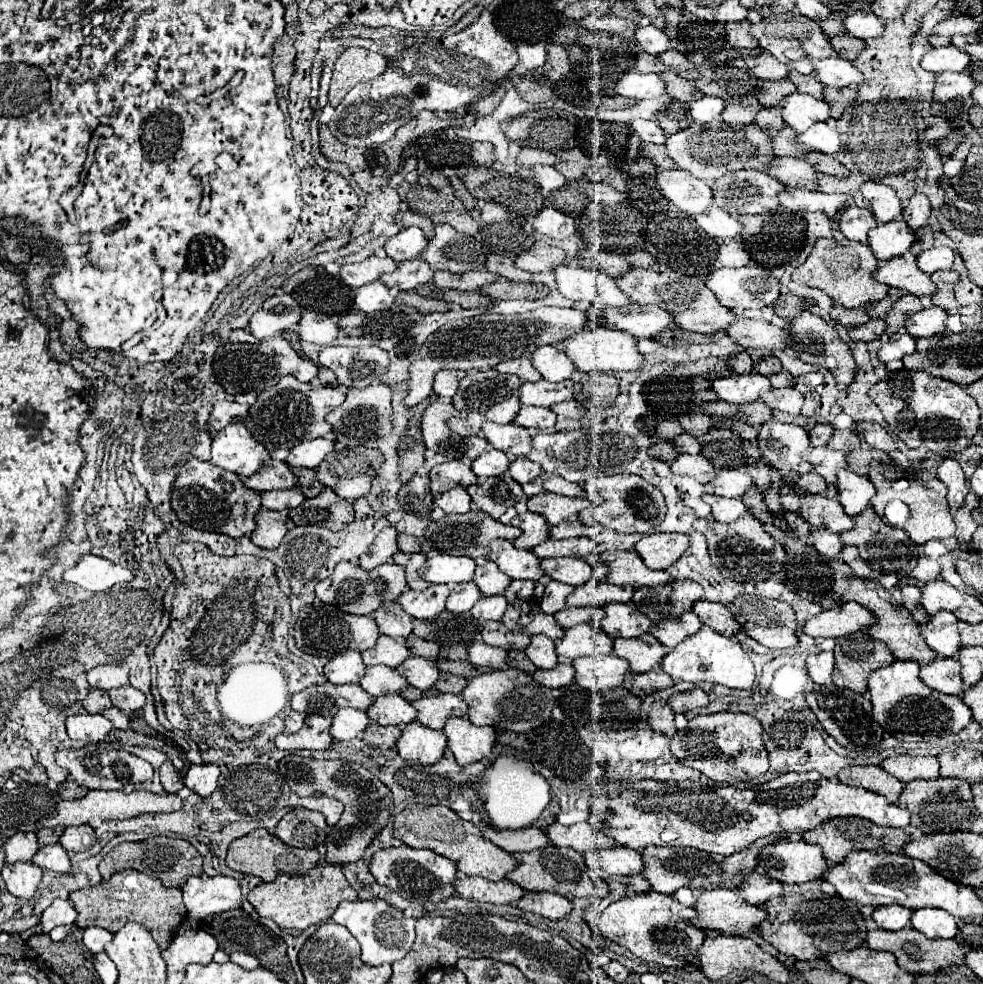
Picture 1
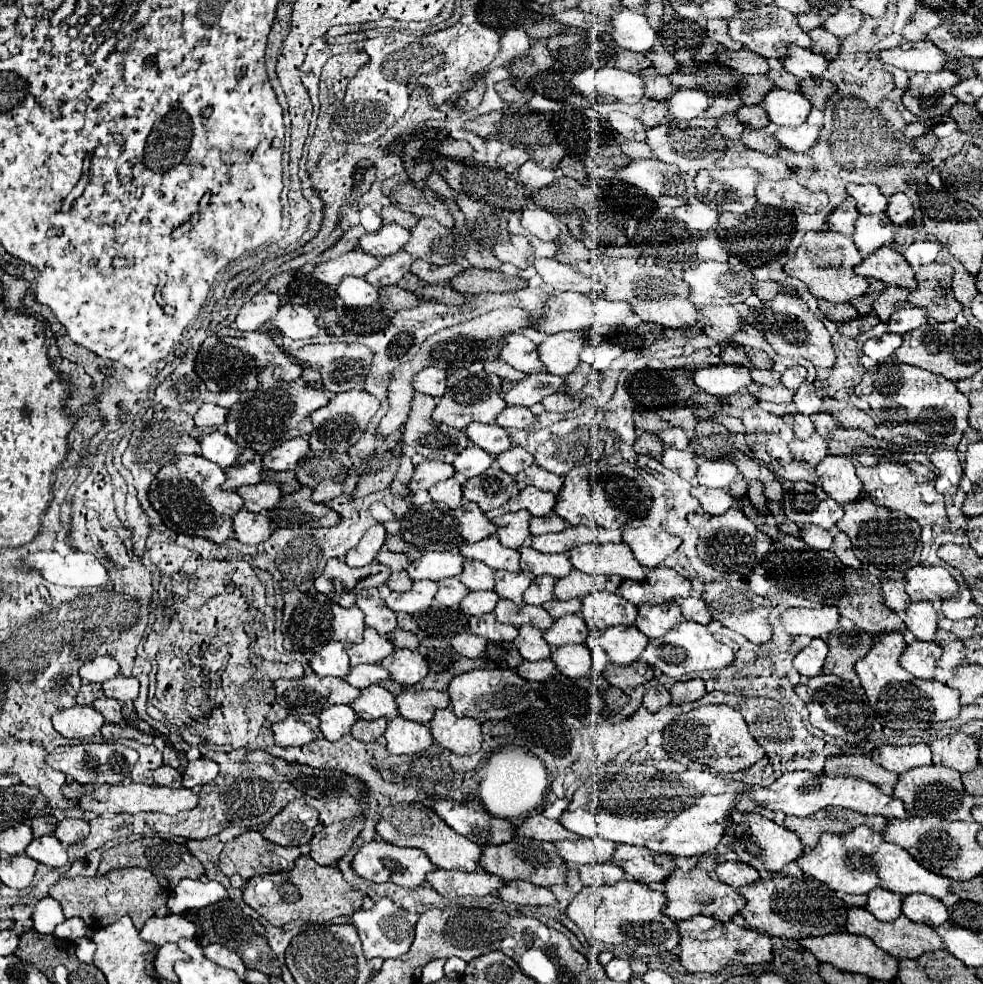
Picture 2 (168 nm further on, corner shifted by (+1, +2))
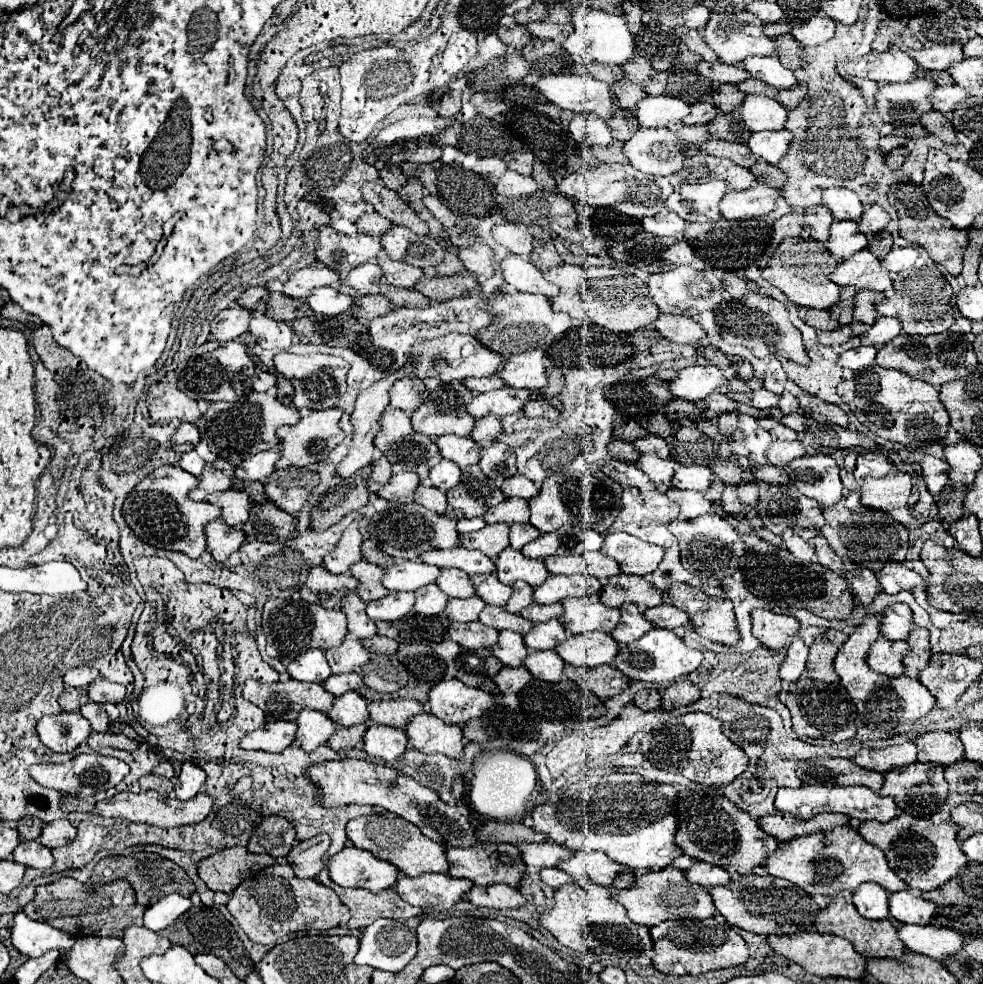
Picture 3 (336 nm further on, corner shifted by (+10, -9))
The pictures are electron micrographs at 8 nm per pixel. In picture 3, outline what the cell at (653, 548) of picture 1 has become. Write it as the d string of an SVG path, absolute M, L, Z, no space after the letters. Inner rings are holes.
M626 532L608 534L600 550L606 556L614 558L624 574L638 574L638 576L654 572L664 558L664 548L644 542Z

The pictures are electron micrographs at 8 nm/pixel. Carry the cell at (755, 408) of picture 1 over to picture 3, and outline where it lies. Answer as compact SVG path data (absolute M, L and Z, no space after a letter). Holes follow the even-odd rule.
M714 392L707 398L707 408L703 411L706 418L714 419L723 413L735 410L735 402L726 395Z

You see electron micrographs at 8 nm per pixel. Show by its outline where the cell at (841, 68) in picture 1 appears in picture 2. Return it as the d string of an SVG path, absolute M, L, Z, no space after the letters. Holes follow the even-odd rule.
M787 47L787 55L779 59L791 75L797 79L813 79L819 77L827 69L827 59L823 55L815 55L809 49L799 49L799 47Z

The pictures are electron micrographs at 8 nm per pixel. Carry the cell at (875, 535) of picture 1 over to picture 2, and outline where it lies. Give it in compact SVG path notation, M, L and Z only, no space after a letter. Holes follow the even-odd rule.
M861 497L857 501L851 501L843 505L845 515L837 521L837 527L845 531L851 539L853 551L861 563L869 563L881 571L895 569L895 571L907 571L911 565L919 563L921 555L921 527L907 517L905 513L889 511L879 505L875 505L869 497Z

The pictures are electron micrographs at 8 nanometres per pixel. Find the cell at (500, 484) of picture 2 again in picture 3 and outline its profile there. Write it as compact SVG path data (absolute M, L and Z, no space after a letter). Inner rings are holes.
M468 470L464 472L462 482L450 488L446 496L448 496L448 504L454 510L464 512L466 518L484 516L486 510L498 506L498 502L504 500L504 494L494 484L494 480L486 478L484 474L472 474Z

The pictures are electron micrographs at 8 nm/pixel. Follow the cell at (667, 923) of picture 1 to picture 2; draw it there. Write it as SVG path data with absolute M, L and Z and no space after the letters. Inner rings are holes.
M621 879L615 885L581 889L565 909L565 915L583 931L587 941L627 945L639 955L659 955L665 951L675 951L679 945L675 921L663 913L663 905L663 893L651 891L643 883Z

